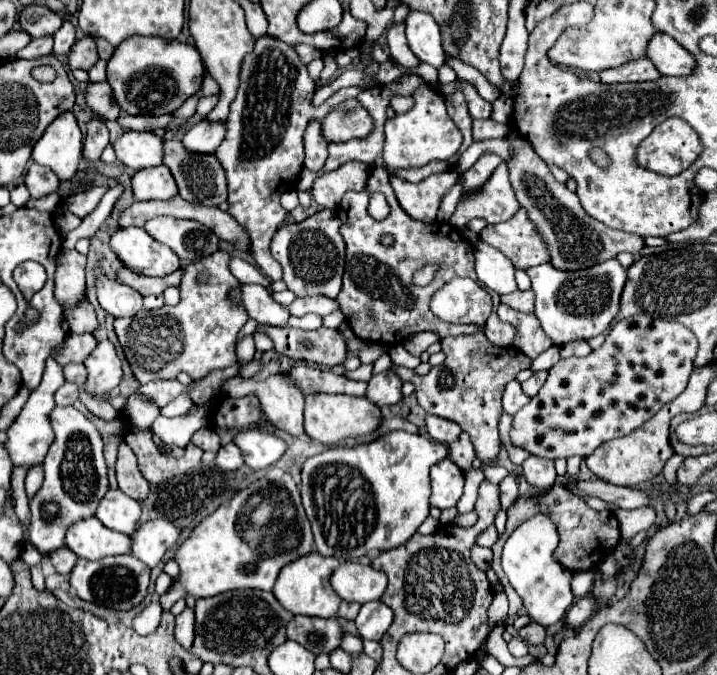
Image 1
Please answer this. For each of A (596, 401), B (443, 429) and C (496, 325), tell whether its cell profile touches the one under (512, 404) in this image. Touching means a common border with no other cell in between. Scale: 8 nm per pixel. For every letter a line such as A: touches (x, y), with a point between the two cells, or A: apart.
A: touches (523, 406)
B: apart
C: apart

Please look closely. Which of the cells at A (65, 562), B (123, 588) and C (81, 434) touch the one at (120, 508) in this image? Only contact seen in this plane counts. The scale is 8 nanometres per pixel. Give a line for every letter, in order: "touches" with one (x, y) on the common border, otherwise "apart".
A: apart
B: apart
C: touches (99, 502)

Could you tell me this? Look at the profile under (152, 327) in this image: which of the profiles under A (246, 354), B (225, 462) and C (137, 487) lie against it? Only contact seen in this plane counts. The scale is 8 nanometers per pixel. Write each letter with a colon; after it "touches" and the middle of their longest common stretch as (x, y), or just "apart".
A: touches (236, 353)
B: apart
C: apart

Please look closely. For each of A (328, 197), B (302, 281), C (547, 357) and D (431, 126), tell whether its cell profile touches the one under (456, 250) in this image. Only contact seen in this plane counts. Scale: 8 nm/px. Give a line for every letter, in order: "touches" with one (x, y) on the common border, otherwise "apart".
A: touches (356, 190)
B: touches (345, 251)
C: apart
D: touches (386, 168)

